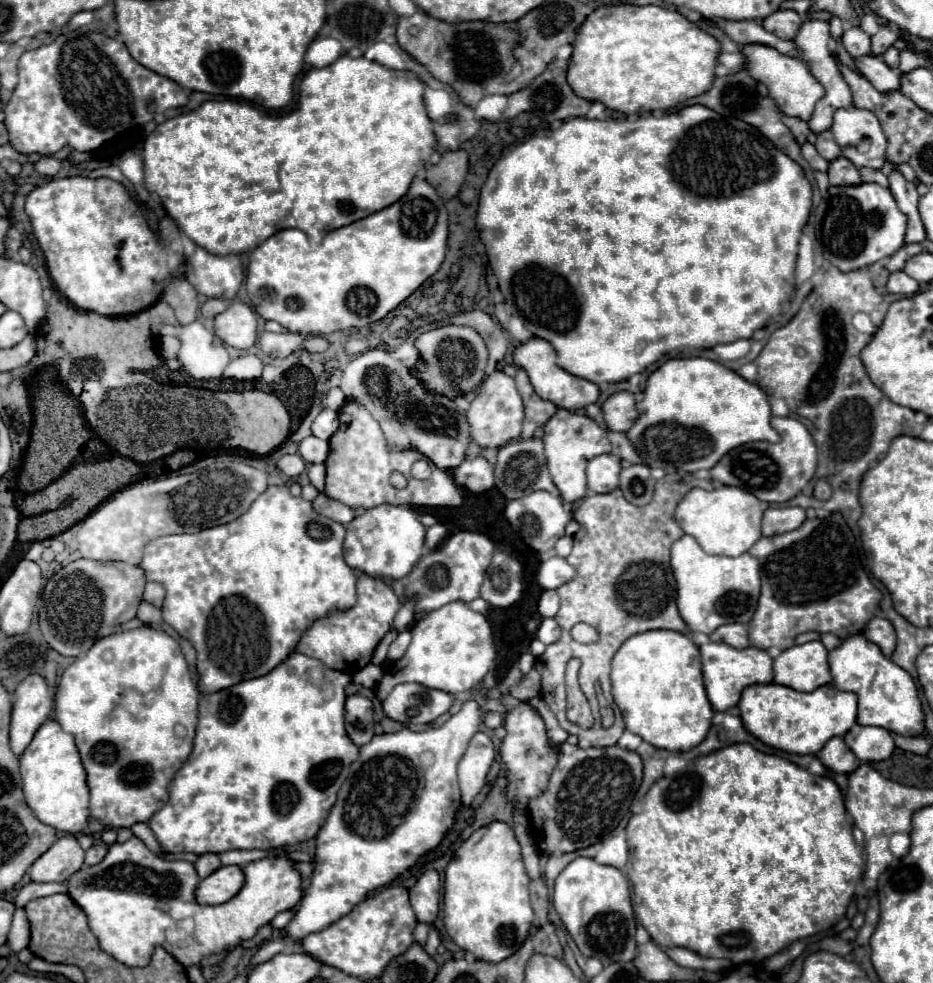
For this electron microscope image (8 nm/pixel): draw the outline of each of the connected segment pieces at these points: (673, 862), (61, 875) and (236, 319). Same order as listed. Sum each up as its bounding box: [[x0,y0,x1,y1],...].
[[594,743,865,965],[29,835,85,881],[213,301,257,349]]

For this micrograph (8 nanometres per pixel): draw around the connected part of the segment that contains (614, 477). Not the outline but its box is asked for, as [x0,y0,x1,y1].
[587,455,621,493]

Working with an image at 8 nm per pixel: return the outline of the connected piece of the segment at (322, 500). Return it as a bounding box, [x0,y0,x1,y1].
[313,493,355,525]

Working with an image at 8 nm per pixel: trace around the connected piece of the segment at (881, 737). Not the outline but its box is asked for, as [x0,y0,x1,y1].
[843,723,895,761]

